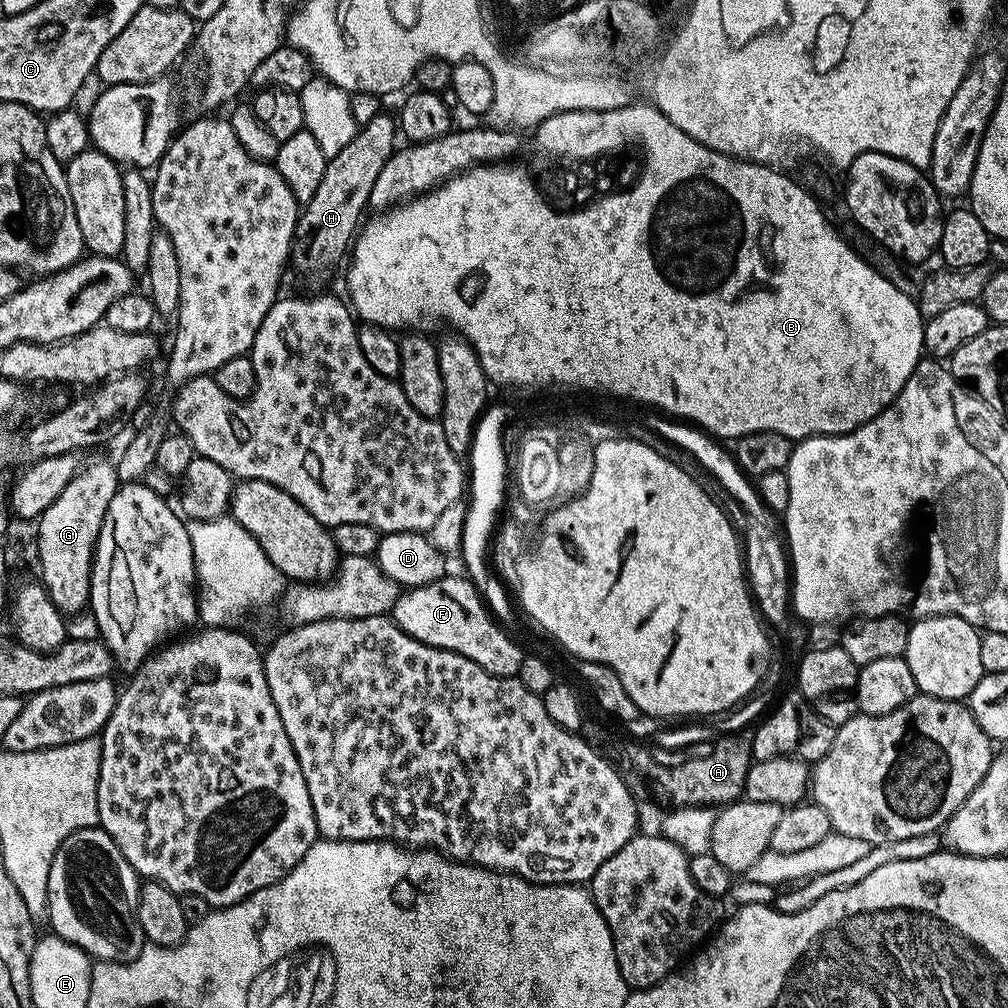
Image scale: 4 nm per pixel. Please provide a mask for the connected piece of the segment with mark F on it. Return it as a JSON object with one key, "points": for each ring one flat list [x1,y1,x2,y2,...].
{"points":[[446,574,442,579,426,586,401,591,398,602,392,607,390,619,403,632,418,638,424,644,462,654,478,662,478,666,482,666,482,670,490,674,516,676,524,661,525,649,520,649,500,629,503,627,490,615,471,580,460,576]]}

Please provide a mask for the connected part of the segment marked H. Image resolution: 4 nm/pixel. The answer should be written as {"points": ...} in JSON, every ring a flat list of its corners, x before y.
{"points":[[387,114,375,116,370,122,359,125,356,136,329,159,322,182,318,182,318,190,314,190,314,198,300,208,300,216,296,219,291,267,300,272,324,272,349,255,365,215,363,212,368,208,370,190,374,190,382,166,386,166,394,151,392,139,395,136,398,136,397,121]]}

